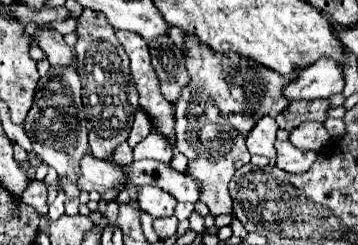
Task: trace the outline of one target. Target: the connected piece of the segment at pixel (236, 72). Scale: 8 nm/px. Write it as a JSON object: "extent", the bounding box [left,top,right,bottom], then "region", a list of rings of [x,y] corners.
{"extent":[176,33,300,217],"region":[[[192,33],[184,35],[184,57],[190,83],[176,101],[176,149],[188,157],[186,173],[202,185],[200,201],[208,205],[212,217],[218,217],[234,211],[228,183],[238,167],[250,163],[246,149],[248,131],[256,125],[256,119],[264,115],[276,117],[288,107],[282,89],[292,83],[300,71],[276,75],[276,71],[268,71],[268,67],[260,67],[260,63],[252,63],[252,59],[244,59],[242,55],[212,51]]]}

